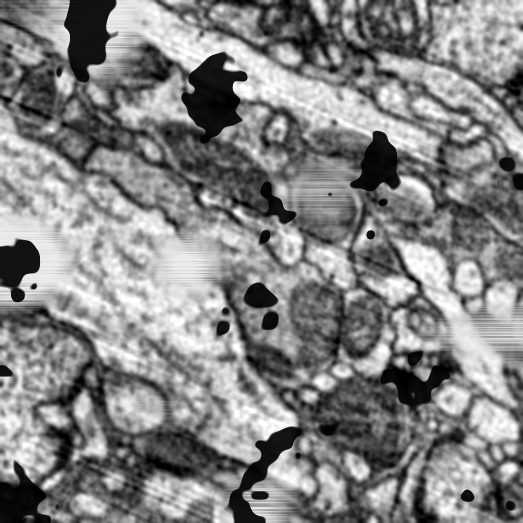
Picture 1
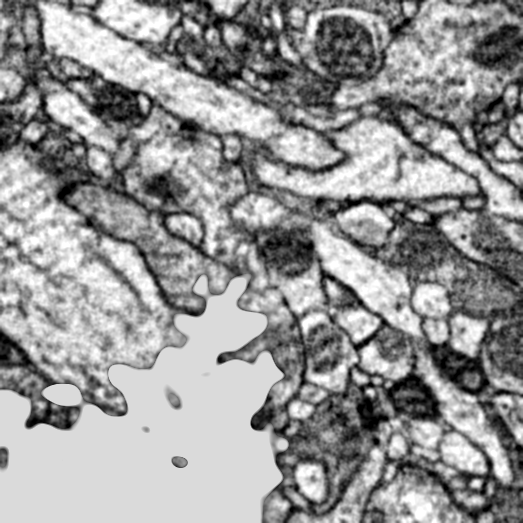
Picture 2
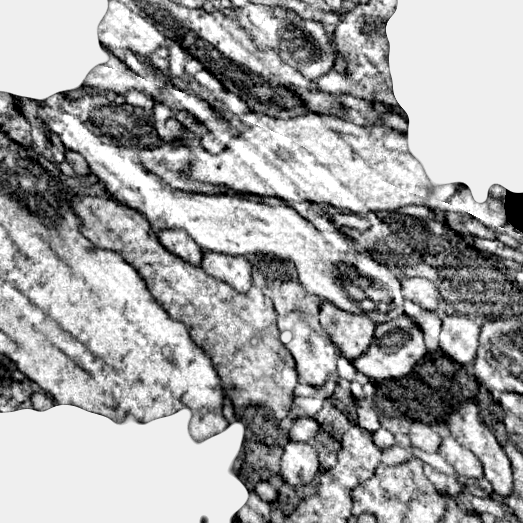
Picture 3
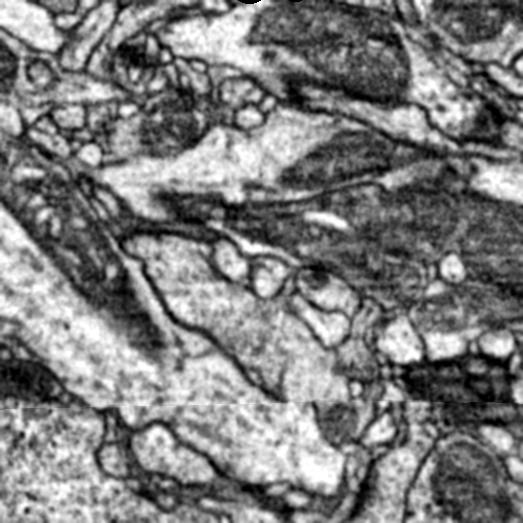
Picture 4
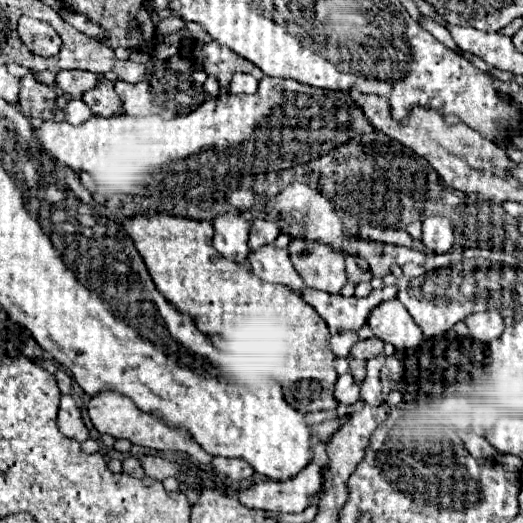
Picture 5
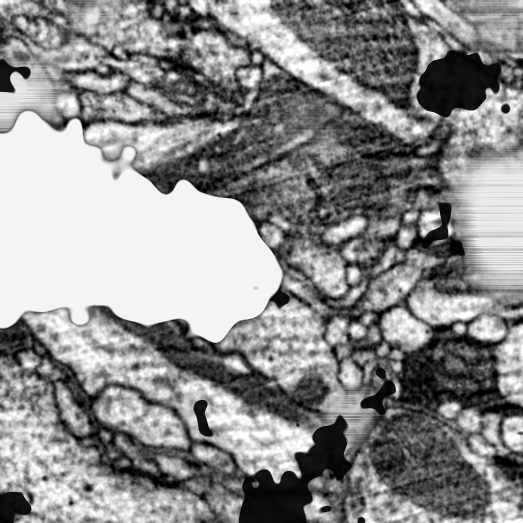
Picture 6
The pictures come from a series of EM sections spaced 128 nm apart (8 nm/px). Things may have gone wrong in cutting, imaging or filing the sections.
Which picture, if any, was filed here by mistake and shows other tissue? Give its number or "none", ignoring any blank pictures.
none

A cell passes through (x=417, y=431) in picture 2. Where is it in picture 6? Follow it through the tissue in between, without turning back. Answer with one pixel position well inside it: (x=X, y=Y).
(x=470, y=421)

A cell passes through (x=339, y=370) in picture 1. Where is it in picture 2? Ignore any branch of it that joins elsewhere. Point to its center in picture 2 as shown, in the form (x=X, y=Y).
(x=308, y=393)

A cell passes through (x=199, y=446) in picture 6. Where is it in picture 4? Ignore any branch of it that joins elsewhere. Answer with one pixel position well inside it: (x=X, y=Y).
(x=297, y=499)

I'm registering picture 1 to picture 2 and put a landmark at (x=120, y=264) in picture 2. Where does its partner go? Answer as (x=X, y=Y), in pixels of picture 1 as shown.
(x=159, y=232)

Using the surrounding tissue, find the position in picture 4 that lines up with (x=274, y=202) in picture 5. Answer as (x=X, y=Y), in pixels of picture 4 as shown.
(x=286, y=231)

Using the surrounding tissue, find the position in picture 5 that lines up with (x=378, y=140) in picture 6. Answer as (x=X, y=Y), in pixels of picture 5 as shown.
(x=378, y=140)

